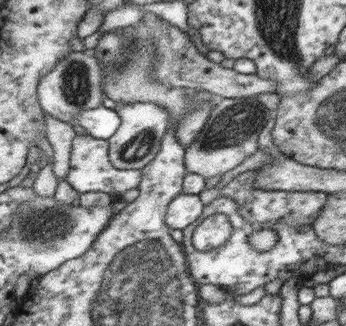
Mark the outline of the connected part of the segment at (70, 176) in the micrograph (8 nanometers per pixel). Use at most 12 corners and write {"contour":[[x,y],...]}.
{"contour":[[76,135],[65,176],[78,193],[123,195],[142,173],[117,169],[109,142]]}

